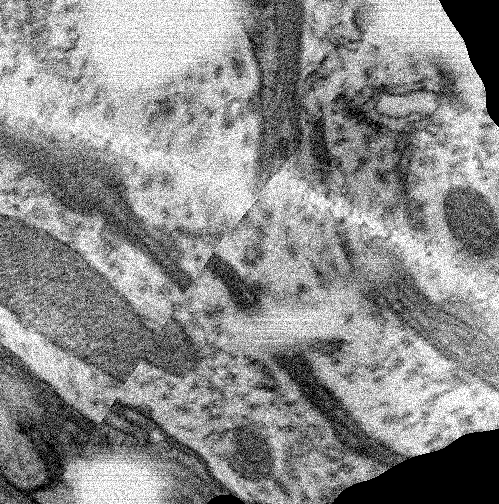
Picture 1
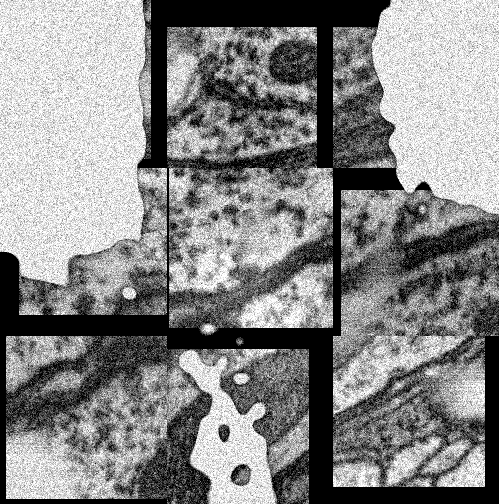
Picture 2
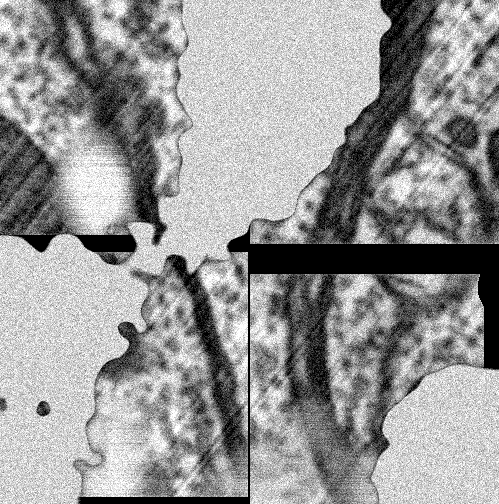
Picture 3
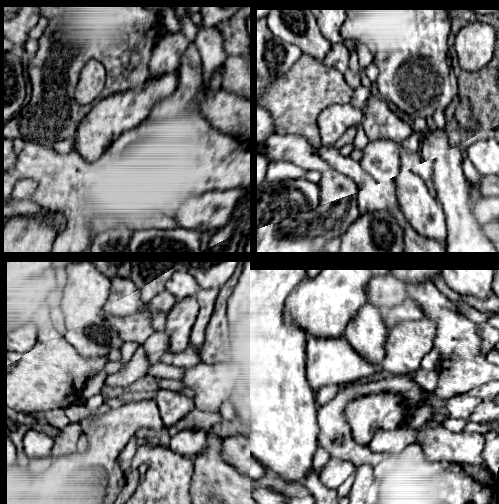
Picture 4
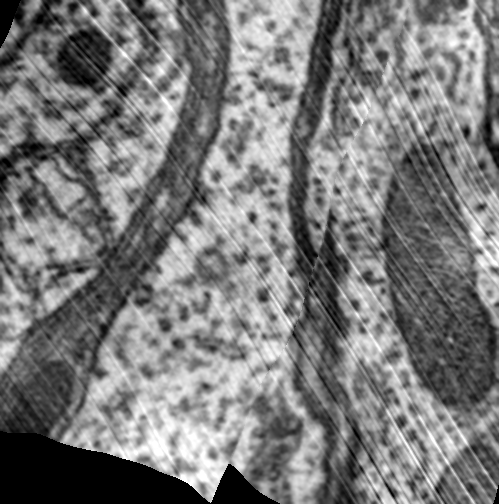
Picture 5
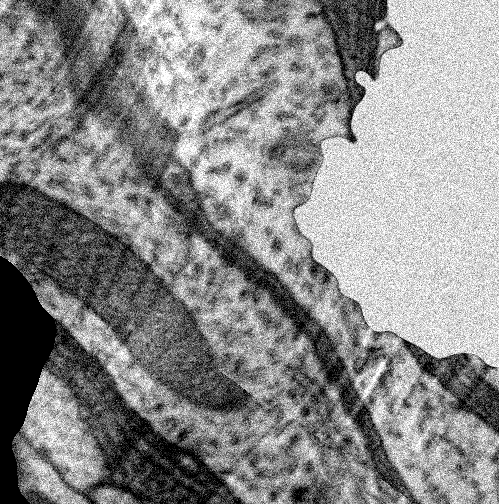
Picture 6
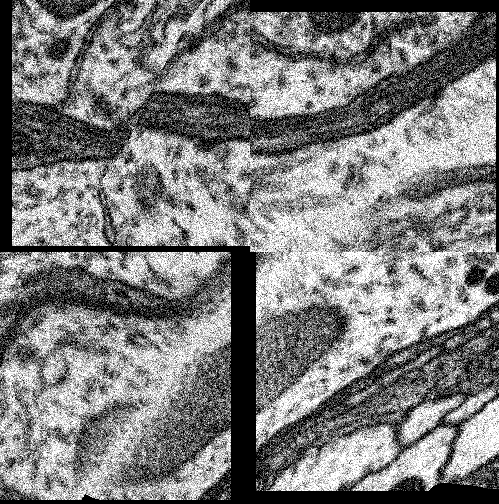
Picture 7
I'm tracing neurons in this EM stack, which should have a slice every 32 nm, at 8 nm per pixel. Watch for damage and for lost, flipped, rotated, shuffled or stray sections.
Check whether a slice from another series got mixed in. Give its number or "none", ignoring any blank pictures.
4

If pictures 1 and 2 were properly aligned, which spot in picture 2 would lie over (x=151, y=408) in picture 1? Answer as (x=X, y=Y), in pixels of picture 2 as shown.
(x=401, y=367)

